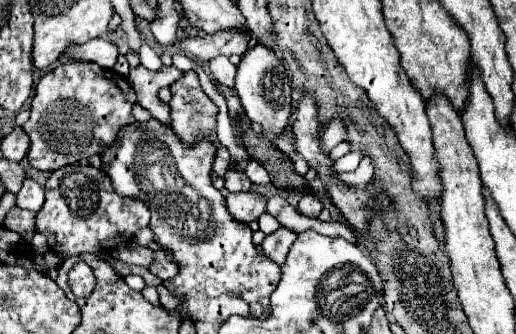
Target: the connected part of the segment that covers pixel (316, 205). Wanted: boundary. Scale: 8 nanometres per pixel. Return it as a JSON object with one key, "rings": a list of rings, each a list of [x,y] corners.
{"rings":[[[304,194],[298,202],[298,210],[308,218],[316,218],[322,212],[322,202],[314,194]]]}

